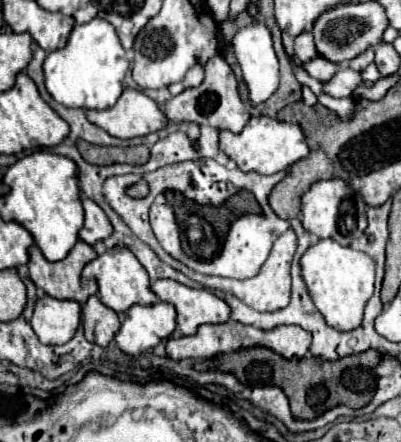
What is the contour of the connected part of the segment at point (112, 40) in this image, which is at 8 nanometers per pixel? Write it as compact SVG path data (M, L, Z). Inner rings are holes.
M95 18L87 24L73 26L65 48L47 54L43 62L45 88L63 106L83 110L107 110L115 106L123 92L123 78L127 74L129 60L123 50L117 32L109 22Z

